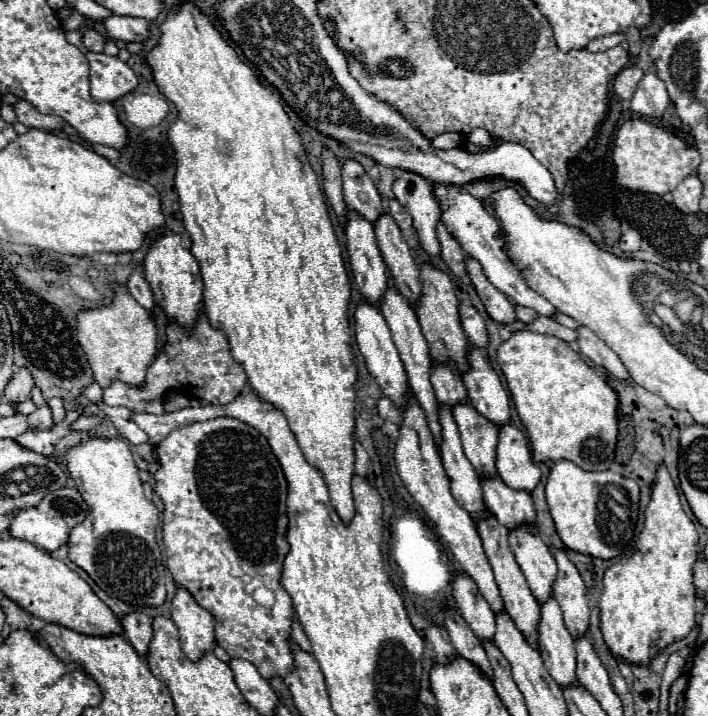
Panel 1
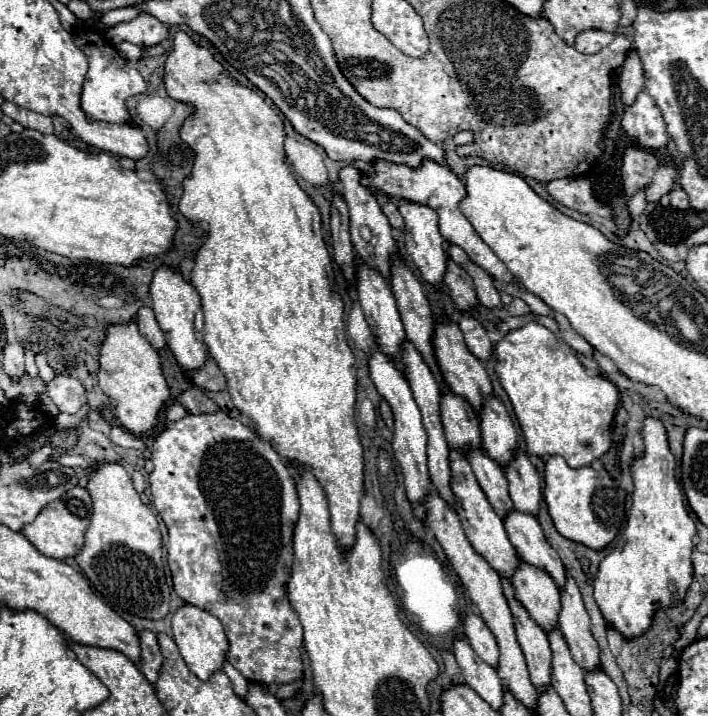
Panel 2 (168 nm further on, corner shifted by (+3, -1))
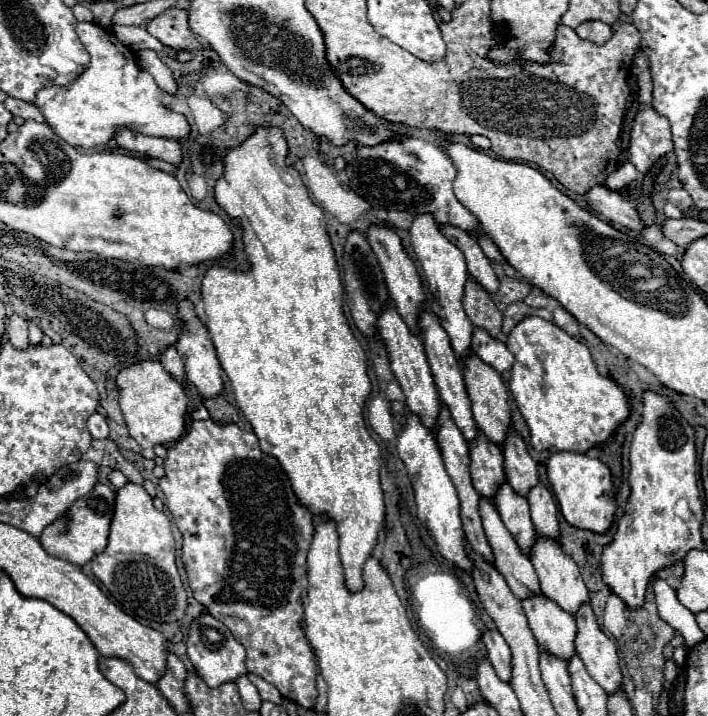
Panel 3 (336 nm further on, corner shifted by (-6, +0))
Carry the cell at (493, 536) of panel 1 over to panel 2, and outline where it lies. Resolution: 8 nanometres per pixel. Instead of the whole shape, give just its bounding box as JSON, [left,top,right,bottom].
[502,579,552,693]

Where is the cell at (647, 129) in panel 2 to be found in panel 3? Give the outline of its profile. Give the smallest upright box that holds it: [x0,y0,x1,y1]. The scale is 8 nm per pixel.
[629,108,673,174]

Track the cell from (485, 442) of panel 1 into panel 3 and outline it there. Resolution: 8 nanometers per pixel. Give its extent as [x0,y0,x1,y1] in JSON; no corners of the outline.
[493,482,535,554]

